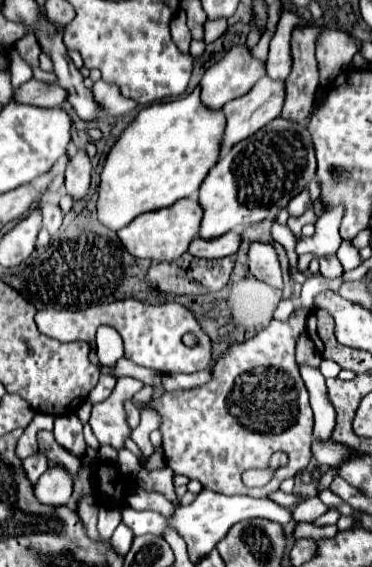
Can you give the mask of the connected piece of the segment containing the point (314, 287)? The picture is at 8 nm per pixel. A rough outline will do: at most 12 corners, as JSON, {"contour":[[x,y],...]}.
{"contour":[[313,275],[301,289],[301,303],[311,309],[313,297],[325,289],[337,291],[339,279]]}

